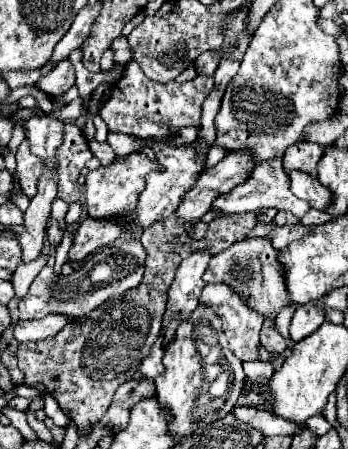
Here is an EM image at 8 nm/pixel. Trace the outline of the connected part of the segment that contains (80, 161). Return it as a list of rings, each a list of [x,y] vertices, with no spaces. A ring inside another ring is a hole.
[[[65,124],[65,140],[61,144],[61,152],[57,154],[59,166],[59,198],[65,202],[79,202],[81,198],[81,186],[77,184],[77,178],[81,170],[85,168],[85,162],[91,158],[89,144],[83,136],[83,132],[75,124]]]

